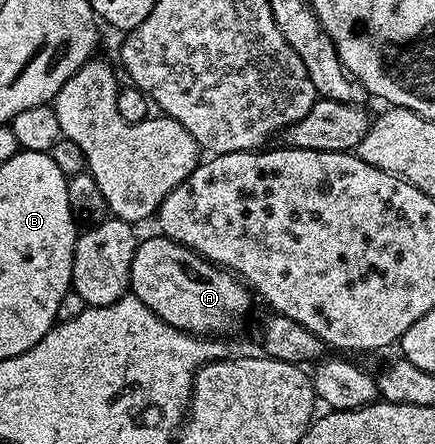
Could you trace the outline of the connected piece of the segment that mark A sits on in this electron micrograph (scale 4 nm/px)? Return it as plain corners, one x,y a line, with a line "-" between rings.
142,238
138,242
137,252
131,261
129,278
132,294
137,295
139,301
143,301
147,309
151,309
151,313
167,321
167,325
180,331
188,331
198,337
225,337
232,327
239,326
241,318
249,311
250,288
232,271
226,271
225,268
210,263
196,251
176,243
174,239
156,238

